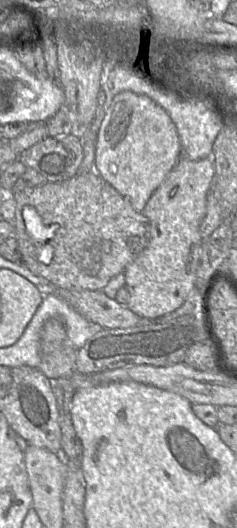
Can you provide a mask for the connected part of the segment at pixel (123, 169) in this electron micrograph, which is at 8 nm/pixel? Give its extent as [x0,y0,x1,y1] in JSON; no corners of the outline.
[94,91,182,212]

